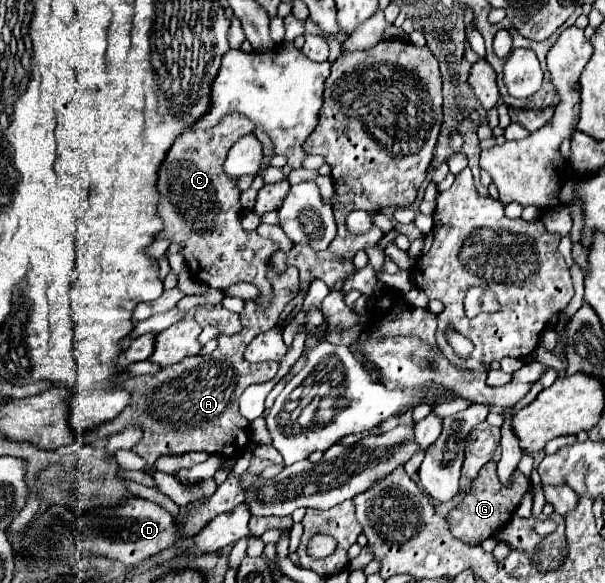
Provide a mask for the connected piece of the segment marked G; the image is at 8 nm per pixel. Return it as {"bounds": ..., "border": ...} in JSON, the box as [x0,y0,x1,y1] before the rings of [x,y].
{"bounds":[447,461,531,545],"border":[[[495,461],[485,463],[485,467],[479,471],[479,477],[473,481],[471,491],[465,495],[463,503],[447,515],[451,535],[469,545],[479,545],[483,539],[493,537],[513,517],[521,497],[529,489],[529,483],[531,483],[531,479],[527,475],[523,475],[519,469],[515,469],[511,483],[503,485],[497,475],[497,463]]]}

